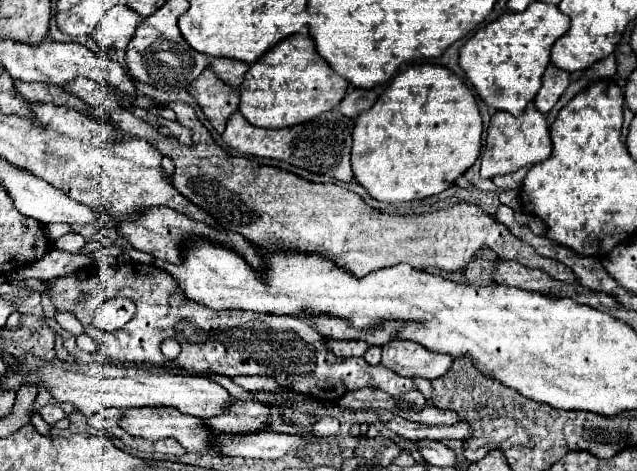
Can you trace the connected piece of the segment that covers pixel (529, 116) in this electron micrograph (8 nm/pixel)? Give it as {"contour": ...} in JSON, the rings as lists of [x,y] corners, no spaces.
{"contour":[[[534,104],[526,106],[526,114],[512,116],[506,112],[496,112],[490,118],[486,146],[482,152],[482,166],[480,176],[482,178],[494,178],[498,174],[510,174],[512,170],[518,170],[522,166],[532,166],[542,160],[546,160],[552,154],[552,142],[548,134],[548,122],[546,116],[542,116]]]}

